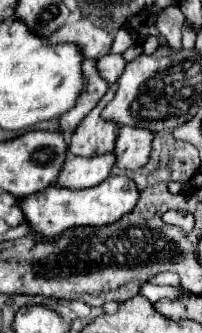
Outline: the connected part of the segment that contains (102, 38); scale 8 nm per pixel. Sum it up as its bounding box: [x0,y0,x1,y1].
[48,18,114,60]

